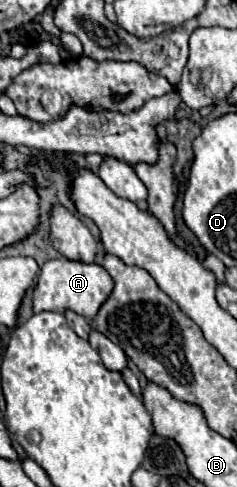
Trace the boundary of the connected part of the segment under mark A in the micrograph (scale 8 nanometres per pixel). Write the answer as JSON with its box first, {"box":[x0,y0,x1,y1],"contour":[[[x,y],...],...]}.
{"box":[34,257,114,321],"contour":[[[66,257],[52,259],[44,263],[44,267],[40,269],[40,277],[34,287],[34,313],[40,311],[64,313],[66,309],[72,309],[74,313],[92,321],[96,317],[96,311],[100,311],[100,307],[104,305],[104,299],[108,299],[108,295],[112,293],[112,287],[114,287],[112,277],[98,263],[72,261]]]}

